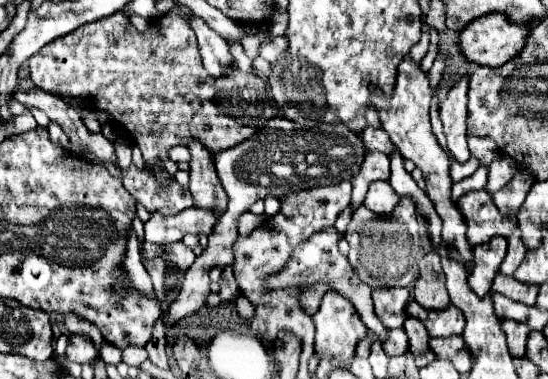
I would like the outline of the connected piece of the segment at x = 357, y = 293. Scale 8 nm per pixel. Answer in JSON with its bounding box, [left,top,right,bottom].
[267,227,387,341]

